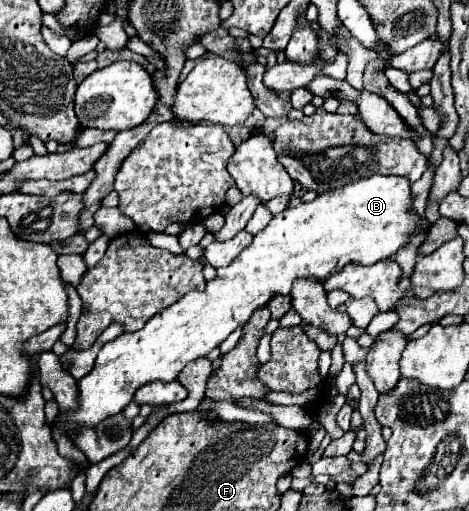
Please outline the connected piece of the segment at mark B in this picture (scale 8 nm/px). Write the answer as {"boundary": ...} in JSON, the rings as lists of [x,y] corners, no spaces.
{"boundary":[[[371,175],[321,193],[311,203],[299,203],[295,209],[289,207],[277,213],[233,265],[217,269],[217,277],[207,283],[205,291],[187,293],[171,307],[155,313],[143,329],[123,333],[105,343],[91,373],[77,379],[77,409],[59,413],[51,427],[61,435],[69,435],[83,425],[99,425],[107,417],[121,413],[141,385],[177,379],[189,361],[205,357],[229,333],[245,325],[253,309],[265,305],[277,293],[287,295],[293,279],[311,277],[325,281],[351,261],[375,265],[391,259],[413,235],[419,231],[427,233],[429,227],[427,217],[413,211],[411,183],[397,175]]]}

